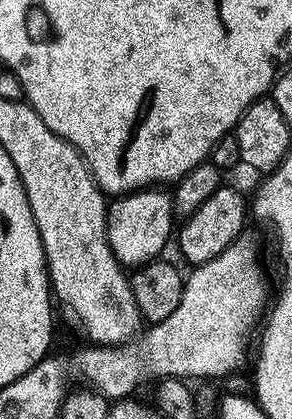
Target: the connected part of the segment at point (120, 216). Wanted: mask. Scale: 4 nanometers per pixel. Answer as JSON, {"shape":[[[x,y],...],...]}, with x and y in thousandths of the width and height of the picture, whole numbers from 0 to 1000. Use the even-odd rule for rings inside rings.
{"shape":[[[510,446],[503,451],[469,451],[466,458],[459,461],[432,461],[411,468],[401,468],[394,473],[397,482],[380,482],[380,487],[370,489],[370,578],[377,580],[377,589],[390,599],[390,609],[404,621],[411,621],[411,630],[428,635],[428,637],[476,637],[483,632],[497,632],[500,625],[507,623],[527,623],[538,621],[551,611],[548,604],[558,599],[562,592],[572,589],[575,585],[575,573],[586,570],[592,573],[596,566],[596,537],[589,547],[589,527],[596,530],[596,511],[589,504],[589,473],[579,468],[579,463],[568,458],[565,463],[558,461],[555,453],[558,449],[548,446]]]}

